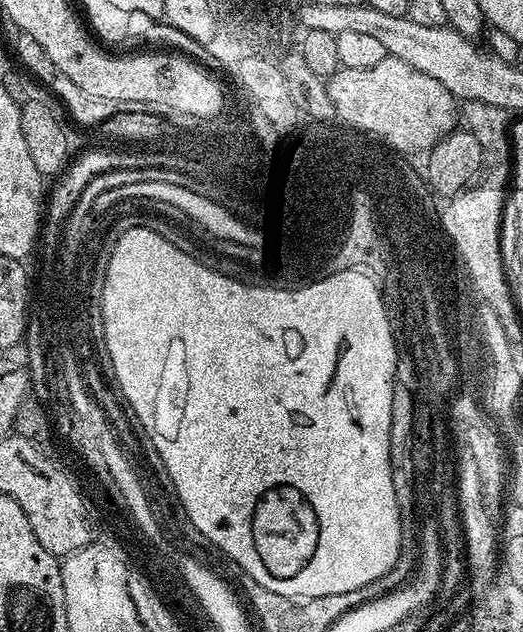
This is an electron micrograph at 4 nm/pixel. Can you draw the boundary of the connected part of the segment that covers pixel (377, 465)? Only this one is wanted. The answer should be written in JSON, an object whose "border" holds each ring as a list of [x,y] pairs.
{"border":[[[133,226],[133,227],[131,227],[131,228],[130,228],[130,230],[124,230],[124,229],[122,229],[122,230],[121,230],[121,231],[120,231],[120,233],[118,233],[118,235],[117,235],[117,242],[116,242],[116,243],[115,243],[115,245],[114,245],[114,248],[113,248],[113,250],[112,250],[112,251],[111,251],[111,253],[110,253],[110,260],[109,260],[109,263],[108,263],[108,264],[107,264],[107,268],[106,268],[106,278],[105,278],[105,283],[104,283],[104,284],[103,284],[103,294],[102,294],[102,324],[101,324],[101,326],[100,326],[100,327],[99,327],[99,330],[100,330],[100,333],[105,333],[105,334],[102,334],[102,335],[103,335],[103,341],[104,341],[104,342],[105,342],[105,343],[106,343],[106,344],[107,344],[107,352],[108,352],[108,353],[109,353],[109,355],[110,355],[110,356],[111,356],[111,364],[112,364],[112,365],[113,365],[113,367],[114,367],[114,368],[115,368],[115,376],[116,376],[116,377],[117,377],[117,383],[118,383],[118,384],[119,384],[119,388],[123,388],[123,396],[124,396],[124,397],[125,397],[125,401],[126,401],[126,403],[127,403],[127,405],[128,405],[128,406],[130,406],[130,408],[131,408],[131,409],[132,409],[132,410],[133,410],[133,411],[134,411],[134,412],[135,412],[135,416],[136,416],[136,417],[137,417],[137,419],[138,419],[138,420],[139,420],[139,424],[140,424],[140,425],[141,425],[141,427],[142,427],[142,428],[144,428],[144,429],[145,429],[145,435],[146,435],[146,436],[148,436],[148,437],[149,437],[149,439],[150,439],[150,440],[151,440],[151,444],[152,444],[152,445],[153,445],[153,450],[154,450],[154,451],[155,451],[155,454],[156,454],[156,457],[159,457],[159,458],[161,458],[161,459],[162,459],[162,460],[163,460],[163,464],[164,464],[164,465],[165,465],[165,467],[166,467],[166,468],[167,468],[167,472],[168,472],[168,473],[169,473],[169,475],[170,475],[170,476],[171,476],[171,480],[172,480],[172,481],[173,481],[173,483],[174,483],[174,484],[175,484],[175,492],[176,492],[176,493],[177,493],[177,495],[178,495],[178,496],[179,496],[179,500],[180,500],[180,501],[181,501],[181,504],[182,504],[182,506],[183,506],[183,508],[184,508],[184,509],[185,509],[185,510],[186,510],[186,516],[187,516],[187,517],[188,517],[188,518],[189,518],[189,520],[190,520],[190,522],[191,522],[191,524],[193,524],[193,525],[194,525],[194,526],[195,526],[195,528],[197,528],[197,529],[198,529],[198,532],[200,532],[200,533],[202,533],[202,534],[203,534],[203,536],[204,536],[204,537],[205,537],[205,542],[206,542],[206,543],[208,543],[208,544],[209,544],[209,546],[210,546],[210,547],[213,547],[213,548],[216,548],[216,549],[217,549],[217,550],[218,550],[218,551],[220,551],[220,553],[221,553],[221,554],[222,554],[222,552],[223,552],[223,553],[225,553],[225,554],[226,554],[226,556],[227,556],[227,557],[229,557],[229,558],[230,558],[230,560],[231,560],[231,561],[233,561],[233,562],[234,562],[234,564],[235,564],[235,565],[237,565],[237,566],[238,566],[238,568],[239,568],[239,569],[241,569],[241,570],[242,570],[242,572],[243,572],[243,573],[242,573],[242,575],[244,575],[244,577],[245,577],[245,578],[250,578],[250,579],[251,579],[251,580],[255,580],[255,584],[263,584],[263,588],[271,588],[271,592],[279,592],[279,596],[287,596],[287,597],[288,597],[288,598],[310,598],[310,597],[311,597],[311,596],[331,596],[331,595],[332,595],[332,594],[334,594],[334,593],[335,593],[335,592],[355,592],[355,588],[363,588],[363,584],[371,584],[371,580],[379,580],[379,576],[383,576],[383,575],[384,575],[384,574],[385,574],[385,573],[386,573],[386,572],[387,572],[387,571],[388,571],[388,570],[389,570],[389,569],[390,569],[390,568],[391,568],[391,567],[393,567],[393,565],[394,565],[394,564],[395,564],[395,562],[396,562],[396,557],[397,557],[397,556],[399,556],[399,552],[400,552],[400,524],[401,524],[401,516],[400,516],[400,506],[399,506],[399,504],[398,504],[398,503],[397,503],[397,497],[396,497],[396,496],[395,496],[395,484],[394,484],[394,483],[393,483],[393,481],[392,481],[392,480],[391,480],[391,452],[390,452],[390,451],[389,451],[389,445],[390,445],[390,444],[391,444],[391,418],[392,418],[392,417],[393,417],[393,416],[394,416],[394,415],[395,415],[395,409],[394,409],[394,408],[393,408],[393,407],[392,407],[392,406],[391,406],[391,400],[392,400],[392,399],[393,399],[393,388],[394,388],[394,385],[395,385],[395,379],[396,379],[396,378],[397,378],[397,377],[398,377],[398,365],[397,365],[397,346],[396,346],[396,344],[394,344],[394,343],[393,343],[393,342],[388,342],[388,341],[389,341],[389,340],[390,340],[390,339],[391,339],[391,337],[392,337],[392,332],[391,332],[391,328],[390,328],[390,327],[389,327],[389,324],[388,324],[388,318],[387,318],[387,312],[386,312],[386,311],[385,311],[385,304],[386,304],[386,301],[385,301],[385,299],[383,299],[383,297],[382,297],[382,287],[381,287],[381,286],[380,286],[380,285],[379,285],[379,282],[378,282],[378,279],[377,279],[377,278],[376,278],[376,277],[374,277],[374,275],[373,275],[373,274],[372,274],[372,273],[369,273],[369,272],[366,272],[366,271],[365,271],[365,270],[364,270],[364,269],[361,269],[361,268],[360,268],[360,269],[351,269],[351,270],[345,270],[345,271],[339,271],[339,272],[338,272],[338,273],[337,273],[337,274],[333,274],[333,275],[328,275],[328,276],[326,276],[326,277],[325,277],[325,278],[320,278],[320,279],[318,279],[318,280],[317,280],[317,281],[312,281],[312,282],[306,282],[306,283],[305,283],[305,284],[304,284],[304,285],[296,285],[296,286],[294,286],[294,287],[292,287],[292,288],[286,288],[286,287],[284,287],[284,286],[281,286],[281,287],[268,287],[268,288],[266,288],[266,289],[262,289],[262,288],[260,288],[260,287],[259,287],[259,286],[257,286],[257,285],[256,285],[256,284],[254,284],[254,283],[253,283],[253,282],[252,282],[252,281],[249,281],[249,282],[240,282],[240,280],[239,280],[239,279],[237,279],[237,278],[228,278],[228,276],[227,276],[227,275],[225,275],[225,274],[220,274],[220,272],[219,272],[219,271],[217,271],[217,270],[212,270],[212,268],[211,268],[211,267],[209,267],[209,266],[204,266],[204,264],[203,264],[203,263],[201,263],[201,262],[200,262],[200,260],[199,260],[199,259],[197,259],[197,258],[192,258],[192,256],[191,256],[191,255],[189,255],[189,254],[188,254],[188,252],[187,252],[187,251],[185,251],[185,250],[180,250],[180,248],[179,248],[179,247],[177,247],[177,246],[176,246],[176,244],[175,244],[175,243],[173,243],[173,242],[168,242],[168,240],[167,240],[167,239],[165,239],[165,238],[164,238],[164,236],[163,236],[163,235],[161,235],[161,234],[156,234],[156,232],[155,232],[155,231],[153,231],[153,230],[148,230],[148,228],[147,228],[147,227],[145,227],[145,226]]]}

